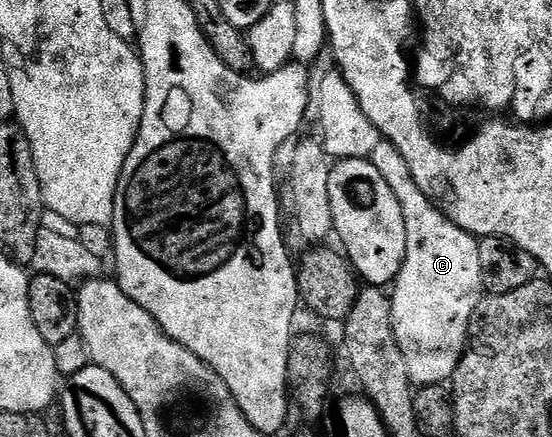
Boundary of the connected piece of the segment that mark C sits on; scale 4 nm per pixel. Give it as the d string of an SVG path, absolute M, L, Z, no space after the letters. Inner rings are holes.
M382 140L375 148L371 161L375 168L381 170L391 192L395 192L403 208L403 224L407 228L405 259L397 277L391 283L390 312L393 317L394 338L402 349L404 359L407 360L407 372L410 373L414 387L448 383L465 355L473 313L483 297L478 239L446 218L441 210L429 201L428 196L419 190L403 156L391 143Z

